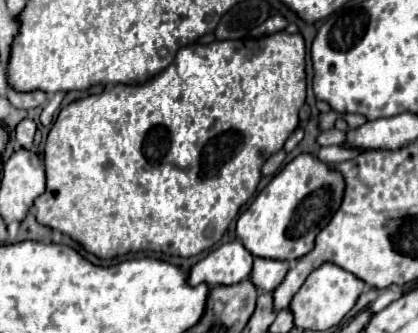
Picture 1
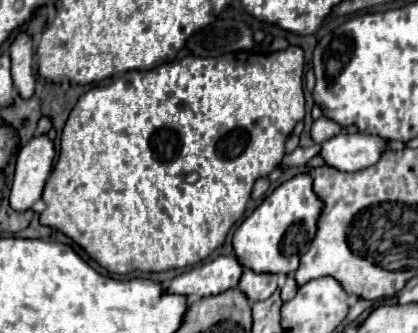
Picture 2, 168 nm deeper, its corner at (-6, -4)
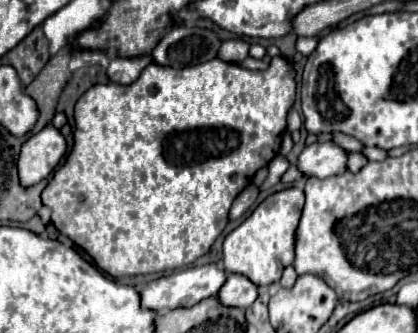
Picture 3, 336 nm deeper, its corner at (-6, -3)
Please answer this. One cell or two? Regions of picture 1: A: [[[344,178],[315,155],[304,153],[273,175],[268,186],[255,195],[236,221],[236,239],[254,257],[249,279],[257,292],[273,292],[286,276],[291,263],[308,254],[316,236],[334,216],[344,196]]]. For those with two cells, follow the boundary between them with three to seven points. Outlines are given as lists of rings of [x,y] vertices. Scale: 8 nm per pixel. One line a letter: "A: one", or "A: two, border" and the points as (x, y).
A: two, border (254, 257), (281, 259), (290, 263)

